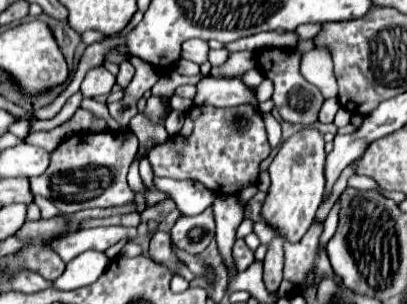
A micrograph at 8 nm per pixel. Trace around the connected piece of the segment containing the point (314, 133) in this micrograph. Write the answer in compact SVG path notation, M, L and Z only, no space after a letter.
M303 129L289 137L279 153L273 157L269 165L269 177L271 185L267 191L267 197L261 207L263 221L277 231L277 235L289 243L297 243L305 231L313 225L315 211L321 203L323 191L325 191L325 141L323 135L317 129Z

